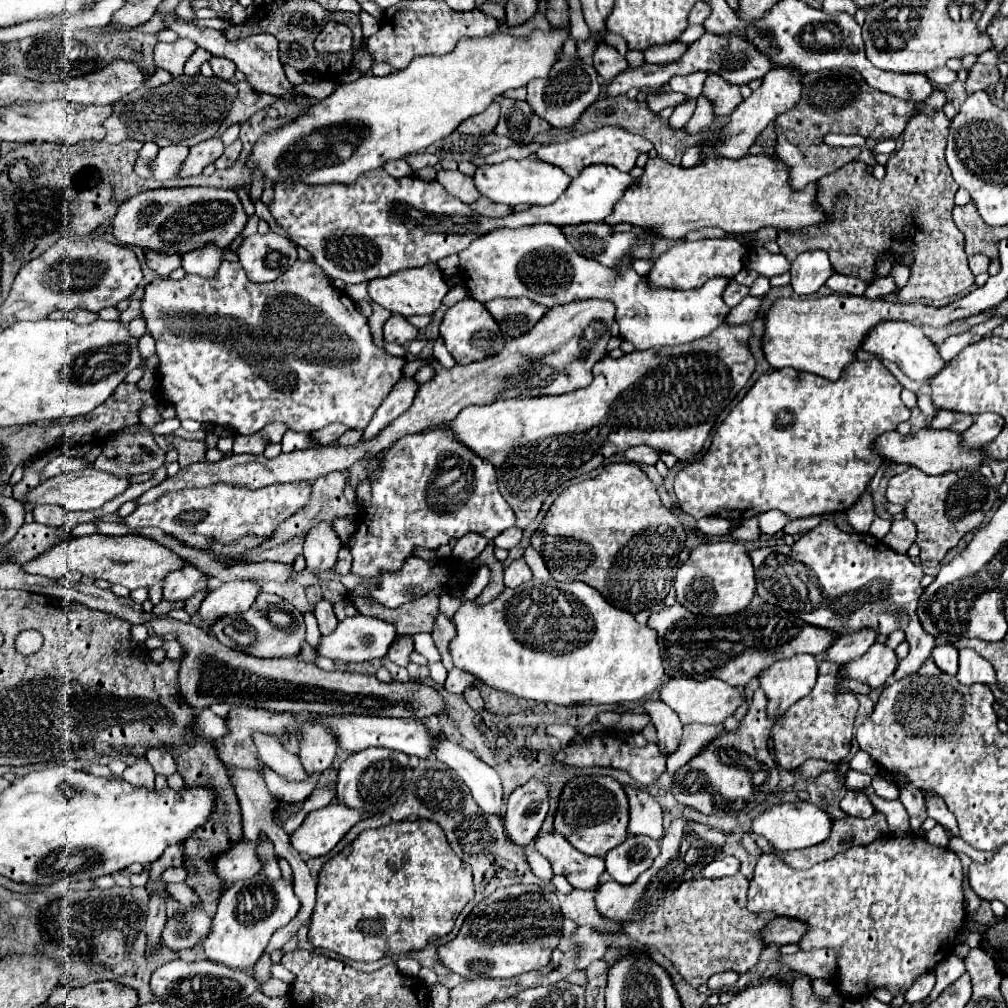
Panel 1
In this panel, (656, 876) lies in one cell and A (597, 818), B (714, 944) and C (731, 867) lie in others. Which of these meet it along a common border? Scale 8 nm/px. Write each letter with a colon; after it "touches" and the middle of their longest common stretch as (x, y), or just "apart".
A: apart
B: touches (663, 901)
C: touches (708, 863)

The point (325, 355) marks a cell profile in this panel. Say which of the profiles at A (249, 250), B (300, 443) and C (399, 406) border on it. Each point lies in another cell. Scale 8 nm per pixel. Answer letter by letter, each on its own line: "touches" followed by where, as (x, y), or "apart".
A: touches (263, 281)
B: touches (299, 431)
C: touches (380, 404)

